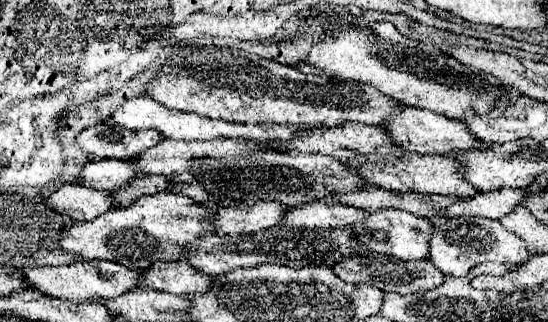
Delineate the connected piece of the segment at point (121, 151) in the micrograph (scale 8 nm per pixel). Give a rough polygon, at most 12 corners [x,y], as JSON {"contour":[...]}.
{"contour":[[112,121],[86,127],[76,145],[96,159],[132,159],[160,141],[156,129]]}

